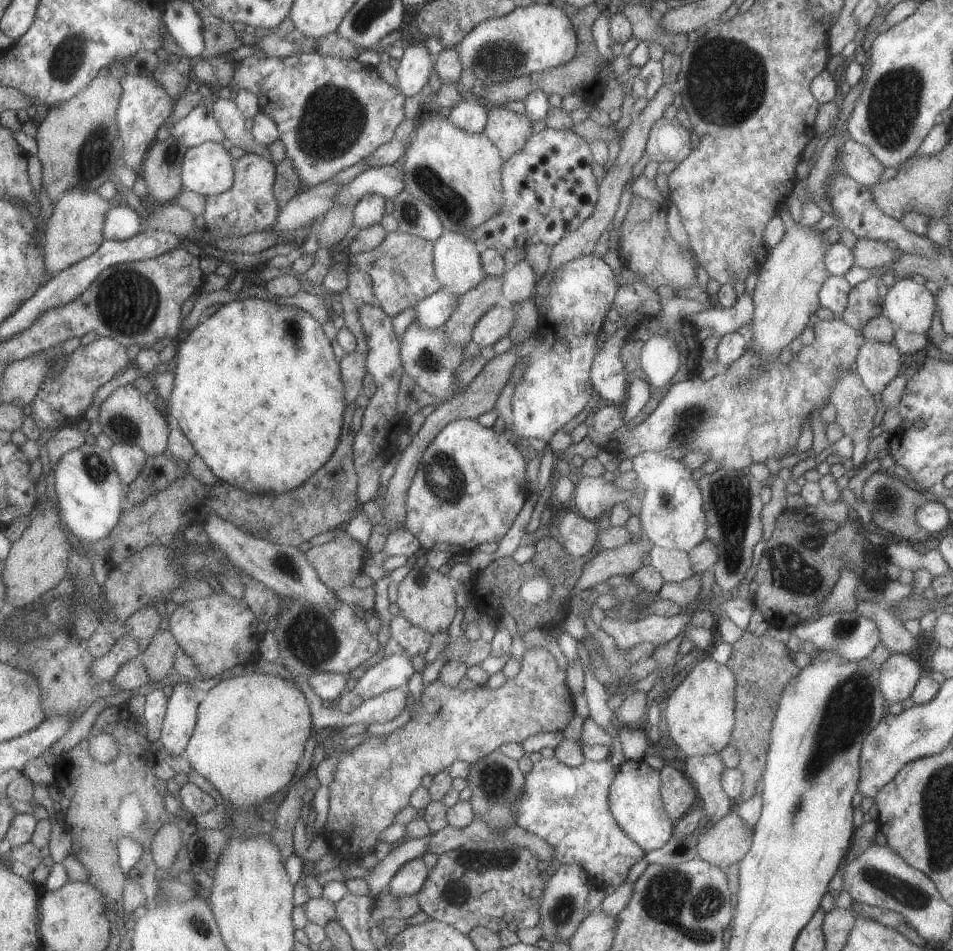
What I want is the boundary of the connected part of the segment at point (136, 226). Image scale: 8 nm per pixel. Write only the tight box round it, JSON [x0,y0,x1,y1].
[102,204,140,241]

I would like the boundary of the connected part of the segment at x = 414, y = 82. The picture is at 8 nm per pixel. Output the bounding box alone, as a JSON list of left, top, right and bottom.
[396,43,434,98]

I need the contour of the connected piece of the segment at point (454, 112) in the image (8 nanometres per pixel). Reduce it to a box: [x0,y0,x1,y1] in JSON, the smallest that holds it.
[444,100,487,133]

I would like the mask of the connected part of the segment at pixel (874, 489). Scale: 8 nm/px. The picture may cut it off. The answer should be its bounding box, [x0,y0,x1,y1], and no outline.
[862,471,930,542]

